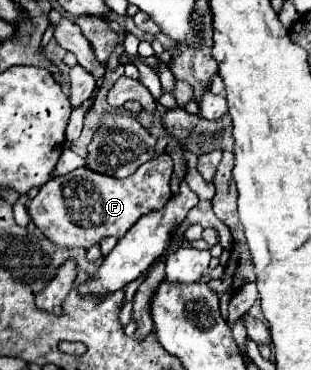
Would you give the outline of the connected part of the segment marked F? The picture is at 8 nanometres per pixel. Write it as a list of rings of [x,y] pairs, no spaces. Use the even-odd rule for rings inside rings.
[[[168,154],[148,160],[132,176],[120,180],[98,174],[90,168],[78,168],[70,176],[54,176],[32,198],[28,212],[36,228],[56,246],[88,248],[104,236],[122,238],[140,216],[152,208],[164,206],[170,198],[170,178],[174,162]]]

